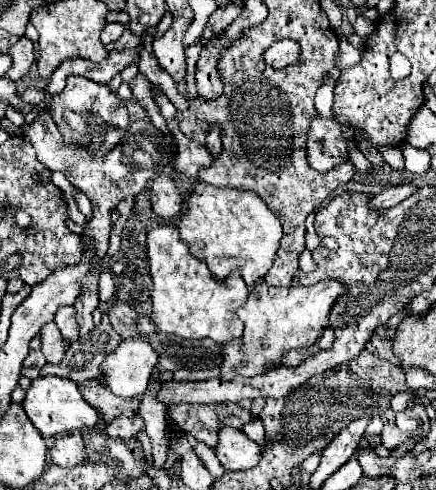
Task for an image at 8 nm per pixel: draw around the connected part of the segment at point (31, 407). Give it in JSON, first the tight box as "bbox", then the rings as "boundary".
{"bbox":[21,377,99,439],"boundary":[[[37,377],[37,379],[33,379],[21,405],[27,413],[27,417],[33,421],[33,425],[43,435],[43,439],[49,439],[49,437],[61,435],[61,433],[91,429],[99,423],[99,413],[89,403],[85,403],[85,399],[79,395],[75,381],[69,381],[63,377]]]}

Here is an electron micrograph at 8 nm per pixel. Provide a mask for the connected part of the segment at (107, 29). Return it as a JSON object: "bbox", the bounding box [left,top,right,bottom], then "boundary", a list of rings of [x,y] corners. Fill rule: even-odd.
{"bbox":[101,23,123,43],"boundary":[[[107,23],[101,31],[101,41],[103,43],[111,43],[111,41],[117,41],[121,35],[123,35],[123,25],[121,23]]]}

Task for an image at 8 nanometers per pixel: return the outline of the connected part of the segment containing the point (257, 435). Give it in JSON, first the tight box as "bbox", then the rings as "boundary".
{"bbox":[243,417,265,445],"boundary":[[[255,417],[255,419],[249,421],[249,423],[245,423],[243,433],[245,433],[247,437],[251,437],[251,439],[253,439],[255,443],[259,443],[259,445],[265,443],[265,429],[263,429],[263,423],[261,423],[259,417]]]}

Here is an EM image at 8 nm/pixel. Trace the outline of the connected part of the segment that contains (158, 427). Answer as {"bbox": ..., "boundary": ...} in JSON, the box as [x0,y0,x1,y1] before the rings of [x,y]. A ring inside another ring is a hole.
{"bbox":[139,373,169,469],"boundary":[[[153,373],[151,385],[141,399],[139,415],[145,421],[145,431],[153,445],[153,449],[151,449],[153,465],[157,469],[163,469],[167,455],[169,455],[169,417],[167,417],[167,407],[153,397],[157,387],[159,387],[159,381],[155,381],[155,373]]]}

